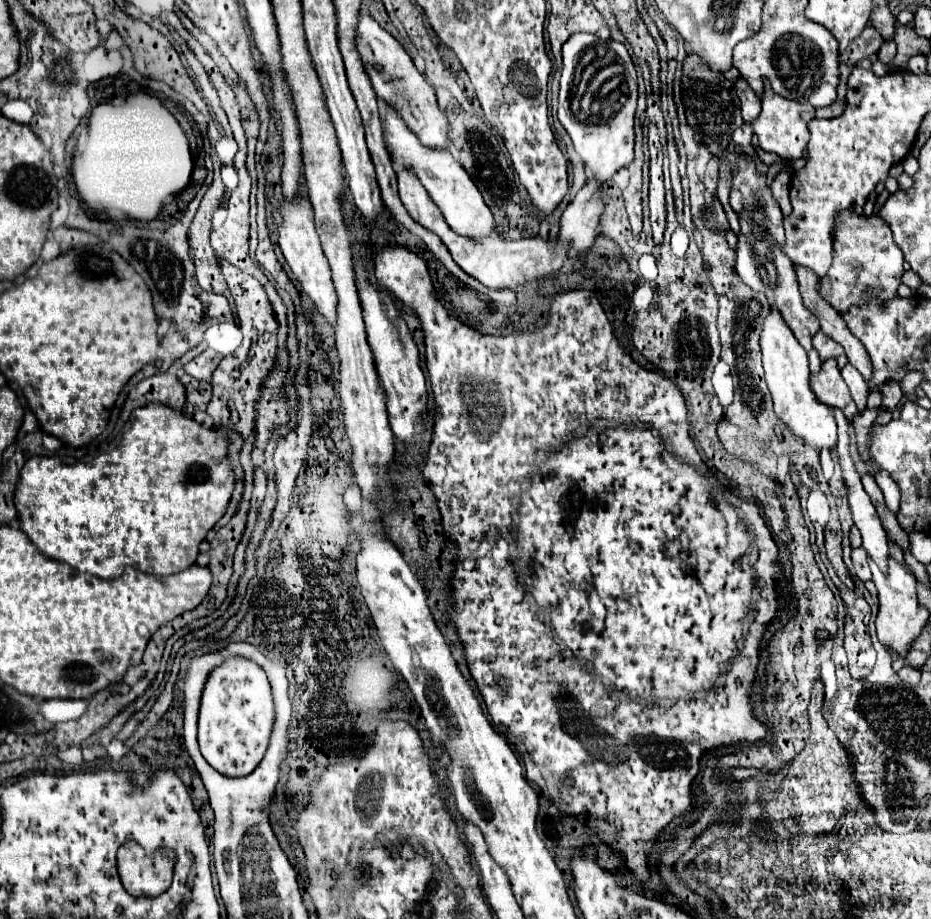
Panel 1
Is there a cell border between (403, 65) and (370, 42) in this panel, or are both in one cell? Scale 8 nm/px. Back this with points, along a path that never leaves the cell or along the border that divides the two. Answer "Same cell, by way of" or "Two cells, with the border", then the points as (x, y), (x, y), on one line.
Same cell, by way of (390, 54)

